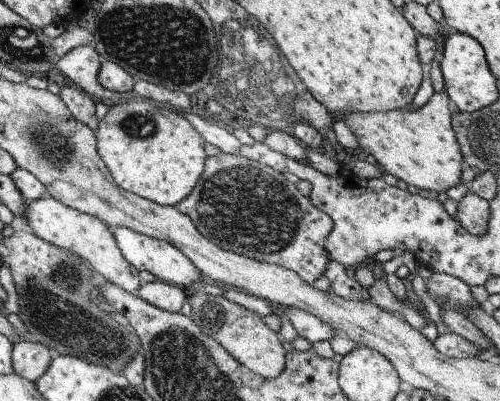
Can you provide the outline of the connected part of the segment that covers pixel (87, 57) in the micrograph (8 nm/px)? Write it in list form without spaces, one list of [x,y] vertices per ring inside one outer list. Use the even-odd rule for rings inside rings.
[[[93,44],[76,46],[65,56],[62,56],[55,65],[55,71],[64,75],[72,83],[80,86],[81,90],[88,92],[90,97],[99,98],[105,104],[118,104],[120,94],[113,91],[102,89],[98,84],[98,70],[100,70],[102,59],[98,52],[93,48]]]

